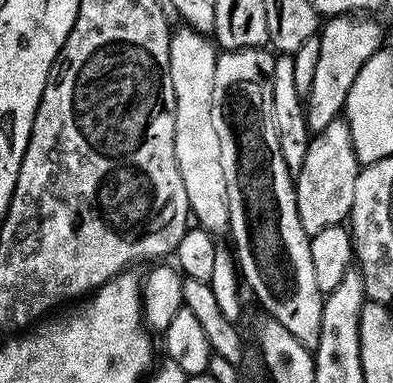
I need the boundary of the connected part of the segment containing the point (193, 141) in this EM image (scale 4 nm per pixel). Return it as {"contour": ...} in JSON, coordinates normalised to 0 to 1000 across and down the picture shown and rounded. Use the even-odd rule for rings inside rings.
{"contour":[[[478,68],[448,70],[430,110],[430,204],[445,248],[445,326],[440,381],[450,402],[450,444],[461,444],[461,475],[471,475],[471,517],[481,517],[486,559],[506,572],[506,593],[539,611],[575,608],[583,569],[583,496],[573,486],[573,441],[562,436],[562,368],[552,363],[552,329],[542,329],[542,193],[552,125],[519,86]]]}

